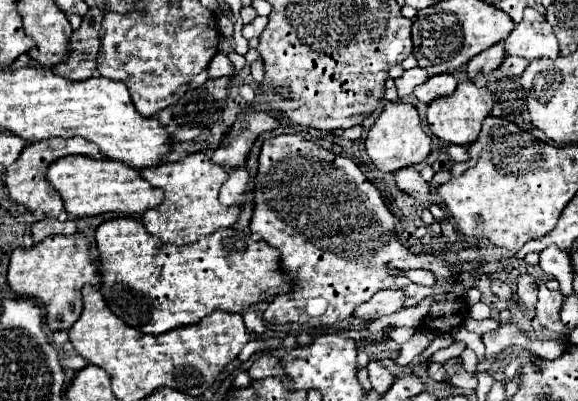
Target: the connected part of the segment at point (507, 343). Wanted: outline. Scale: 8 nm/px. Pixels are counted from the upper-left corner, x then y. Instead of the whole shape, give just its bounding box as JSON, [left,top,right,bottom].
[478,322,530,370]

